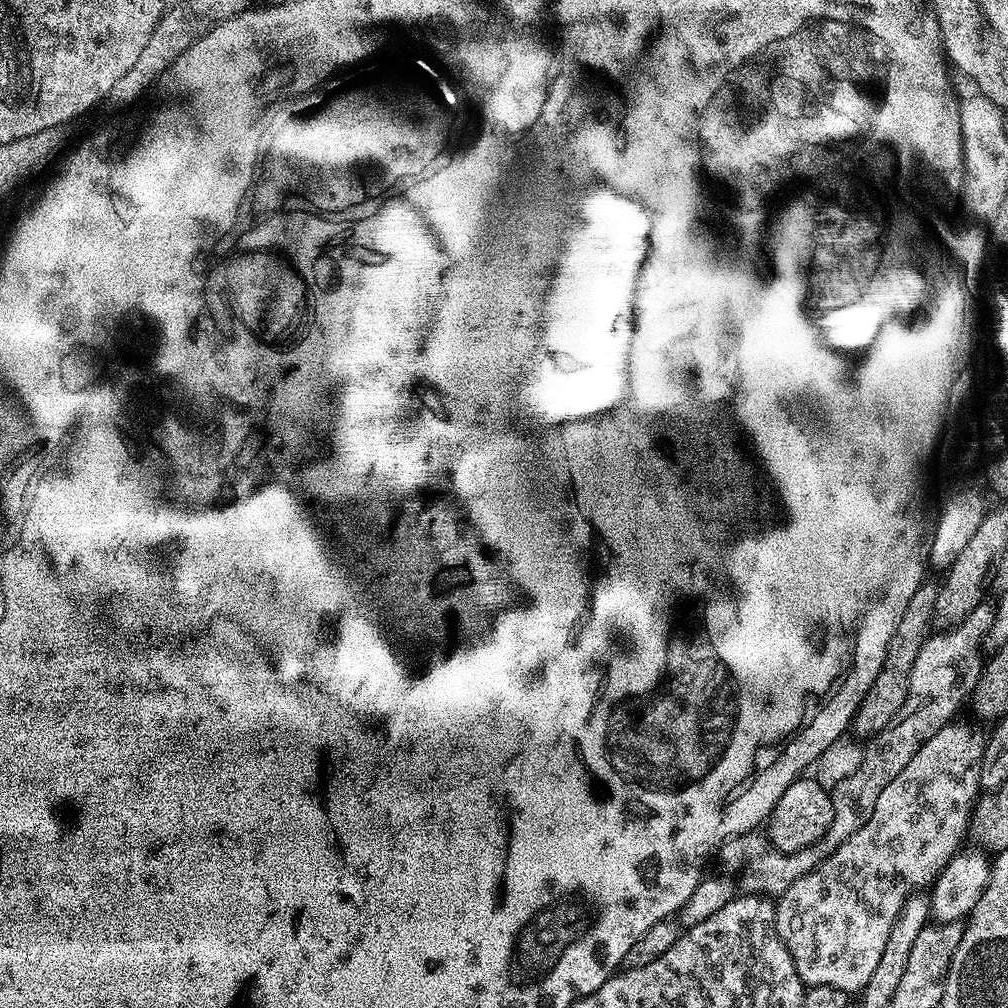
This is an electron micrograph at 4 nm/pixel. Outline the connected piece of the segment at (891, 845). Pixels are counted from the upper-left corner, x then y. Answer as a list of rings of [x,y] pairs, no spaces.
[[[960,723],[947,724],[925,742],[902,769],[902,774],[882,790],[870,822],[846,838],[842,846],[827,853],[811,872],[795,880],[775,901],[776,929],[805,985],[834,986],[849,994],[863,993],[905,904],[914,893],[931,889],[945,866],[961,851],[960,843],[964,835],[969,835],[972,810],[982,792],[980,771],[986,736],[974,725]]]

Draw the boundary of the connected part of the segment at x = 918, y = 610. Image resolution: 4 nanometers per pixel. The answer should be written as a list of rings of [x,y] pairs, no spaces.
[[[936,582],[922,583],[918,586],[918,590],[914,590],[909,604],[906,605],[906,611],[903,612],[902,619],[899,620],[894,635],[890,638],[890,646],[886,646],[886,658],[882,658],[882,670],[878,670],[878,678],[874,678],[870,690],[866,690],[866,696],[862,698],[856,717],[852,719],[850,728],[853,733],[856,731],[858,735],[864,736],[863,738],[874,737],[883,728],[887,728],[902,710],[910,690],[910,674],[914,670],[918,650],[922,650],[922,646],[934,631],[939,590],[940,584]]]

